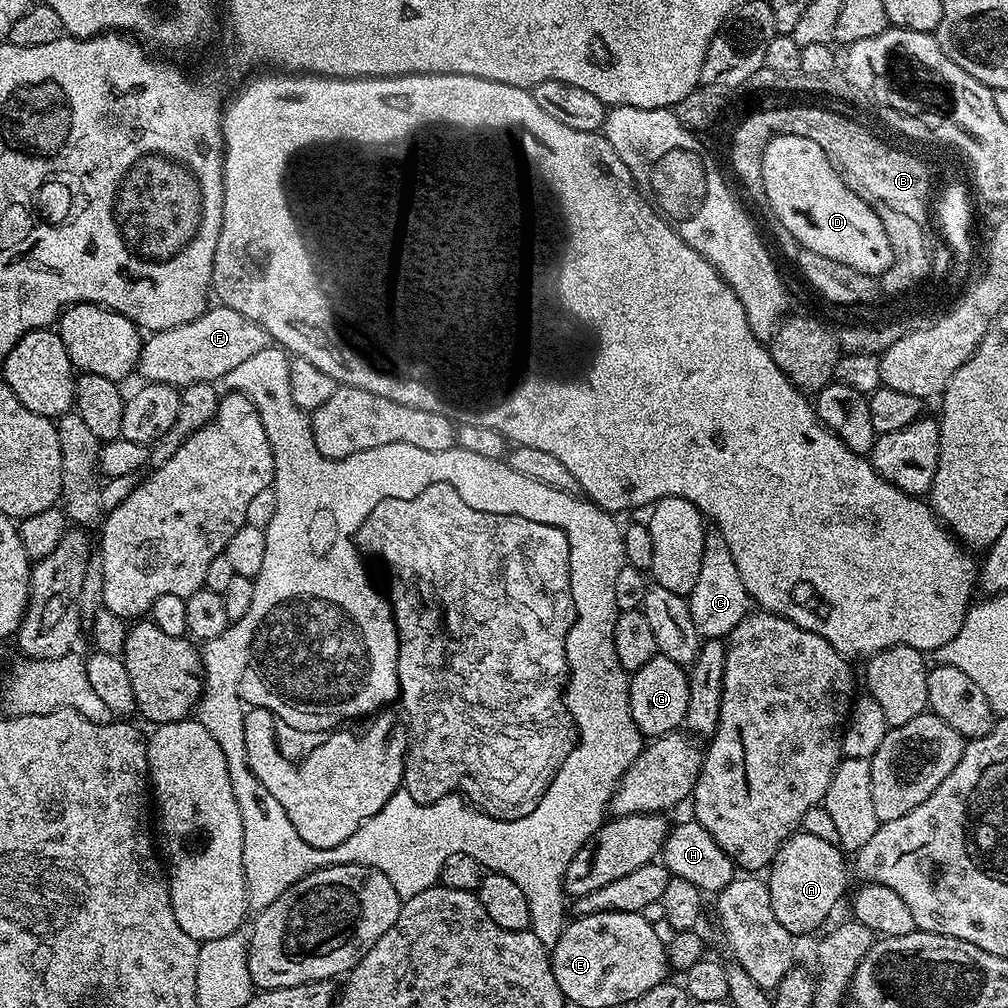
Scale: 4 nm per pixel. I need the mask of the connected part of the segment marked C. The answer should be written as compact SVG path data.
M713 534L705 539L704 553L700 562L700 573L692 584L692 593L687 593L686 596L688 609L694 618L694 626L701 637L727 637L727 632L735 633L749 619L748 607L753 607L754 601L738 574L723 536Z

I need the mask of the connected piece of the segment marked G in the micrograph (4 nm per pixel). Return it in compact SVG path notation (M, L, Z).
M657 654L639 668L637 672L631 673L628 688L628 708L630 718L636 723L636 729L640 731L641 737L659 738L675 733L676 727L682 725L688 719L688 703L690 702L689 673L685 665L666 658L663 654Z

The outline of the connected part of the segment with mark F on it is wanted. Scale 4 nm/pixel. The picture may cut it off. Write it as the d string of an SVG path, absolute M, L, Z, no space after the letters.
M223 306L209 307L197 320L191 320L185 324L179 324L168 328L165 332L149 335L141 343L138 361L139 371L144 374L147 381L157 384L171 384L173 386L187 386L190 384L202 384L216 382L216 379L227 377L229 370L235 364L247 359L249 356L265 347L266 333L260 325L247 320L242 314L238 314L233 308Z

